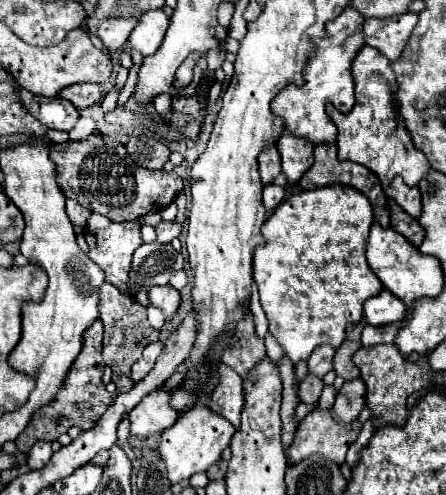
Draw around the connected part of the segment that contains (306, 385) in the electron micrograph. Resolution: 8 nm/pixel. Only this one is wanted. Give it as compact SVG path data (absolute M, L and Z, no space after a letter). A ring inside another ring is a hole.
M308 374L302 382L300 382L300 400L304 404L316 404L318 398L320 398L320 392L322 392L324 384L320 378L314 378L312 374Z

